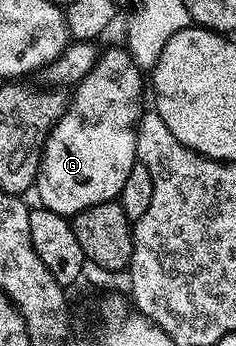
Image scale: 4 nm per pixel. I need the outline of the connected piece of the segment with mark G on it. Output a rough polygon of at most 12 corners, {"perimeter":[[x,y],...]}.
{"perimeter":[[99,54],[50,128],[41,206],[117,200],[138,154],[143,72]]}

